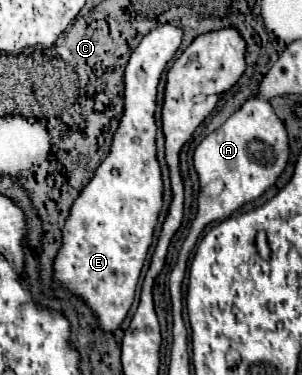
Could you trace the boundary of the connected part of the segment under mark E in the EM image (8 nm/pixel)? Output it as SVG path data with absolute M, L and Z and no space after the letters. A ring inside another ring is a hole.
M164 24L148 32L138 48L132 52L130 62L124 72L126 90L124 90L124 116L120 120L118 132L114 134L112 148L106 156L106 160L96 168L94 178L88 182L88 186L80 192L78 200L74 202L70 216L66 220L64 232L62 232L62 248L54 262L56 272L56 284L66 286L74 290L78 296L86 298L92 306L94 314L100 320L100 328L114 332L122 320L126 318L140 272L144 268L148 250L152 246L154 230L158 224L158 216L162 210L162 196L164 196L164 182L162 182L162 170L156 154L156 96L158 96L158 82L162 72L166 70L168 62L174 58L176 50L182 44L182 28L174 24Z

